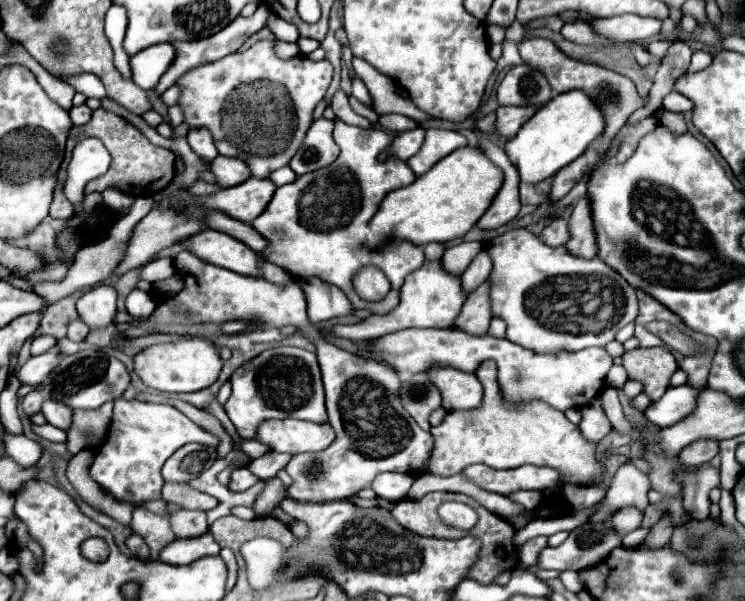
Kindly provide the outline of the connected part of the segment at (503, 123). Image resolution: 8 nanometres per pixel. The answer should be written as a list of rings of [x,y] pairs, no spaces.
[[[500,106],[496,110],[496,134],[504,138],[514,138],[520,126],[536,114],[538,106]]]

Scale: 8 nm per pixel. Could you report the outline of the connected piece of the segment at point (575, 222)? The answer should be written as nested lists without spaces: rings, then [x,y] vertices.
[[[588,198],[578,200],[570,216],[570,240],[566,242],[566,250],[568,254],[578,258],[594,258],[598,250],[588,206],[590,206]]]

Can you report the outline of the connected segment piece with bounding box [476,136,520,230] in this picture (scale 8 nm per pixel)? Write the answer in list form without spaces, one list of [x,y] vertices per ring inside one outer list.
[[[480,136],[478,146],[488,154],[488,158],[492,162],[496,162],[498,168],[504,170],[504,184],[502,184],[500,192],[496,194],[492,206],[486,210],[486,214],[476,224],[482,230],[496,230],[496,228],[508,224],[510,220],[514,220],[518,216],[518,212],[520,212],[520,196],[518,196],[520,176],[516,172],[516,166],[506,156],[504,148],[492,144],[484,136]]]

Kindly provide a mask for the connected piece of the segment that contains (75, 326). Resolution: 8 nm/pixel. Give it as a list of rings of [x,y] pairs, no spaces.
[[[74,320],[68,324],[68,338],[72,342],[82,342],[86,336],[88,336],[88,326],[82,322],[82,320]]]

